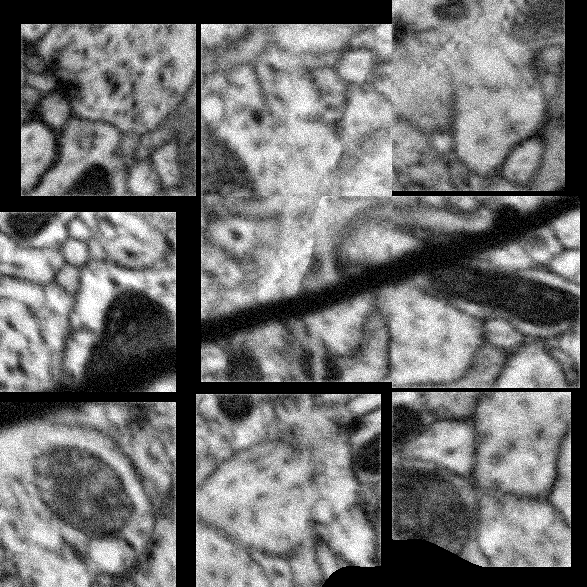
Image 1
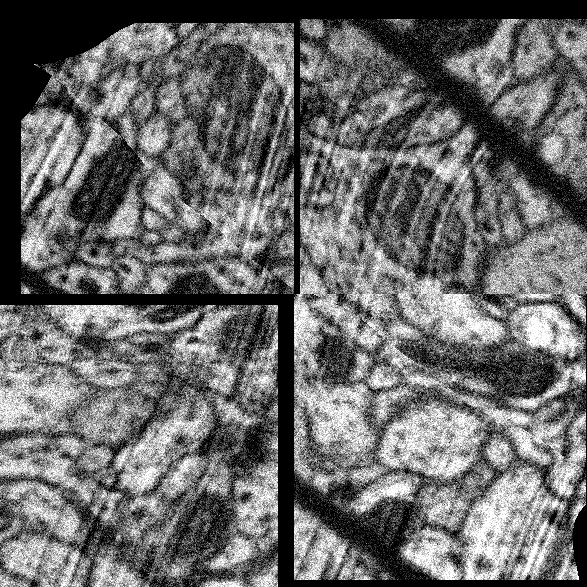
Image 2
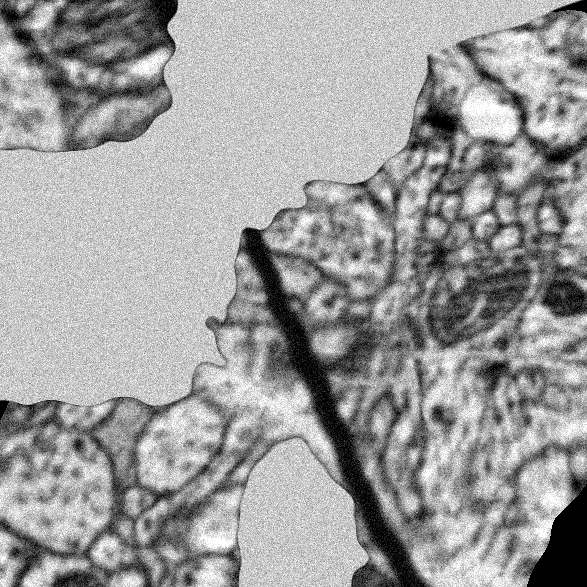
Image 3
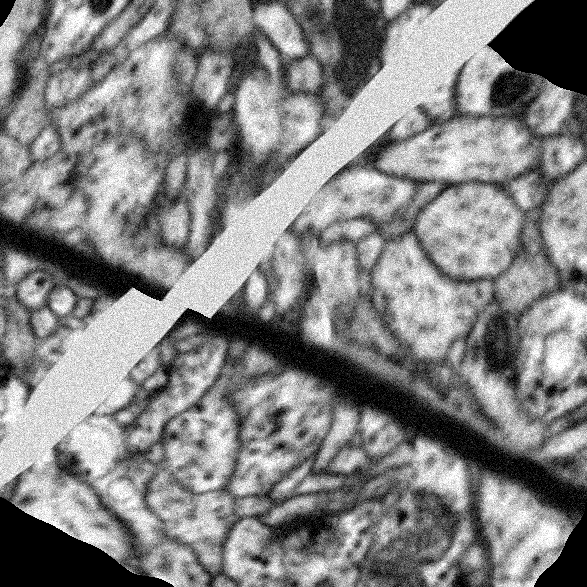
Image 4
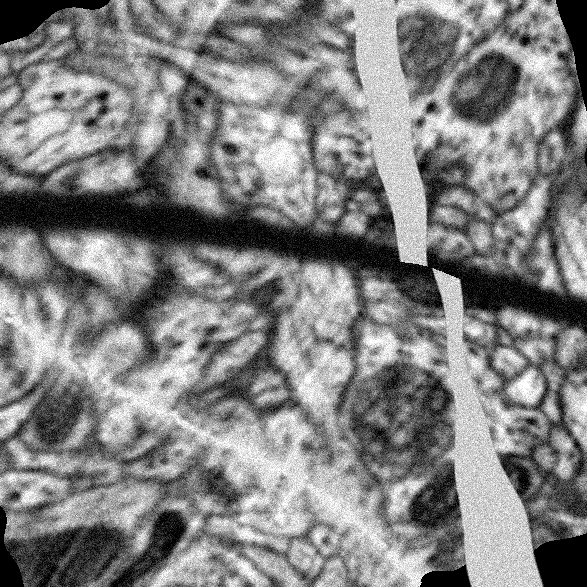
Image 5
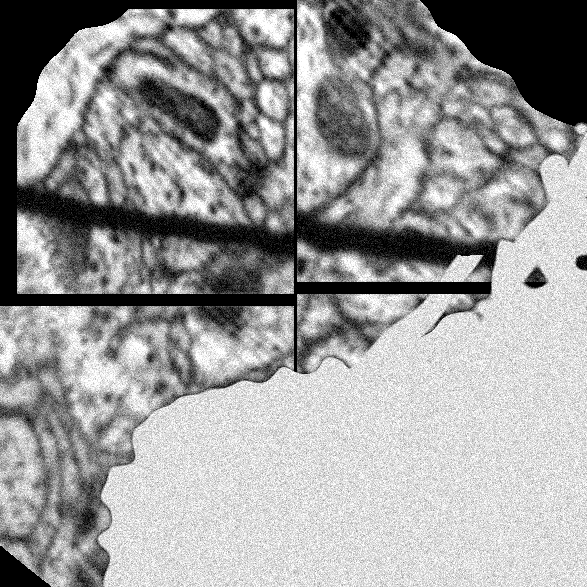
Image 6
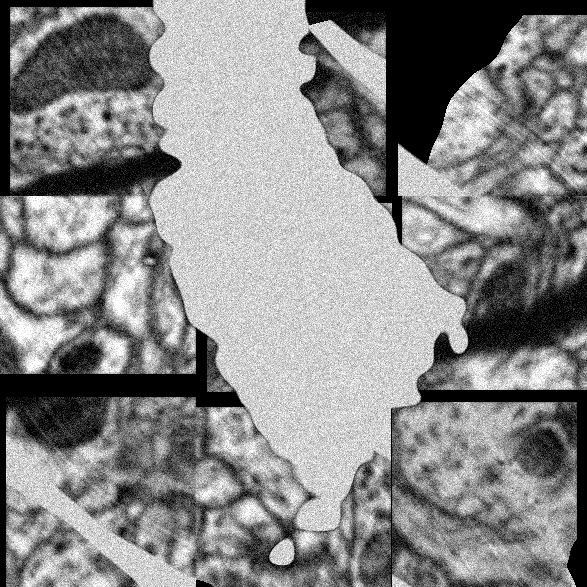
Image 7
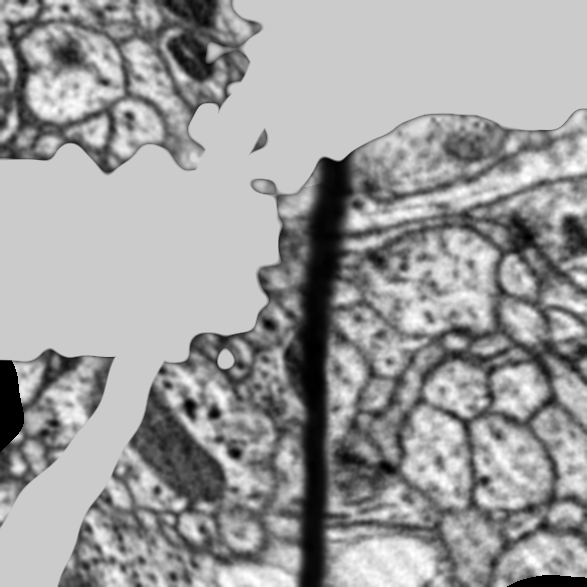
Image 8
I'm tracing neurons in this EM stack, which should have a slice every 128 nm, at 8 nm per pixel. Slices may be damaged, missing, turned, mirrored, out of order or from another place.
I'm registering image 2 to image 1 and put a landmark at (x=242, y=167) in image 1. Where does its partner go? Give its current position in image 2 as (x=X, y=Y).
(x=267, y=93)

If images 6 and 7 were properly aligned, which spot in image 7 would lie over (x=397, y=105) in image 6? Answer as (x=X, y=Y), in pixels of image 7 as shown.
(x=527, y=550)

